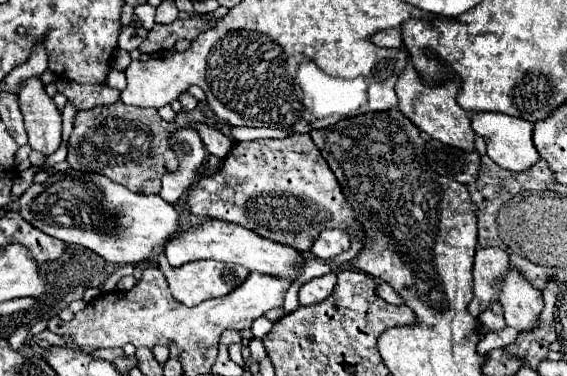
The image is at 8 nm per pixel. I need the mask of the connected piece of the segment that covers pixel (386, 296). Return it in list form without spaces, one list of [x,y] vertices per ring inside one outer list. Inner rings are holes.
[[[385,282],[377,286],[377,294],[379,294],[385,302],[389,302],[389,304],[395,304],[395,306],[401,306],[401,304],[403,304],[401,296],[397,296],[397,294],[393,292],[393,288],[391,288],[389,284],[385,284]]]

